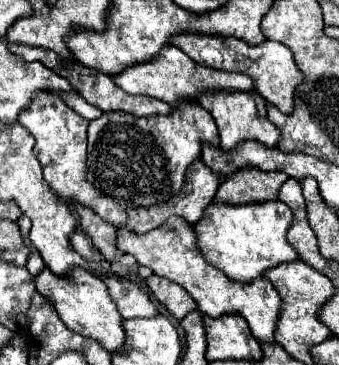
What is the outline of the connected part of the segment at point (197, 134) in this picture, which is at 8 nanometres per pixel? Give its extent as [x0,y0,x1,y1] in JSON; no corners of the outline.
[88,102,218,204]

